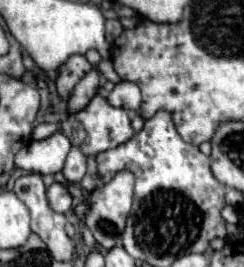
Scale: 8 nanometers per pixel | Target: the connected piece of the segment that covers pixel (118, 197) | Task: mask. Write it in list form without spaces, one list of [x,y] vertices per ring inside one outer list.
[[[121,170],[103,188],[99,188],[99,194],[83,196],[89,204],[85,226],[93,232],[97,244],[105,250],[121,246],[121,234],[131,210],[133,186],[135,176],[127,170]]]

